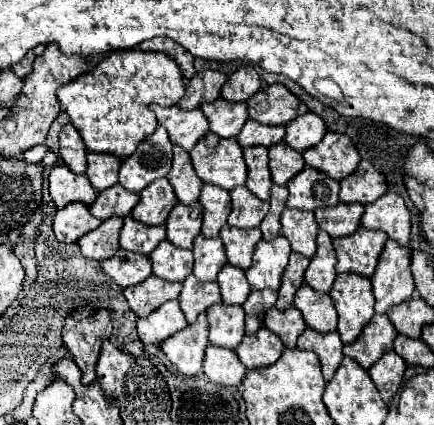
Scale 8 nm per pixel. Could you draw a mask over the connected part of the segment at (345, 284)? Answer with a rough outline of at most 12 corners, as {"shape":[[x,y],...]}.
{"shape":[[338,274],[330,296],[338,334],[354,342],[374,316],[370,280]]}

